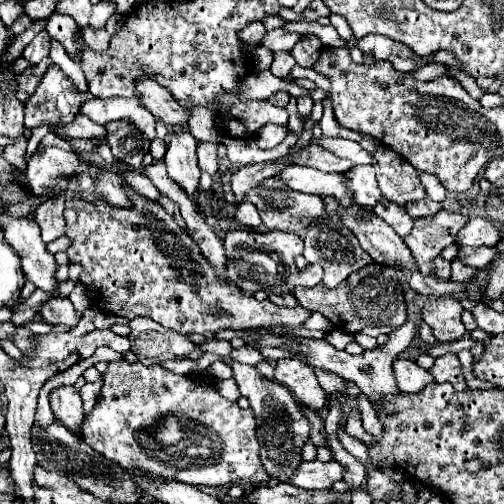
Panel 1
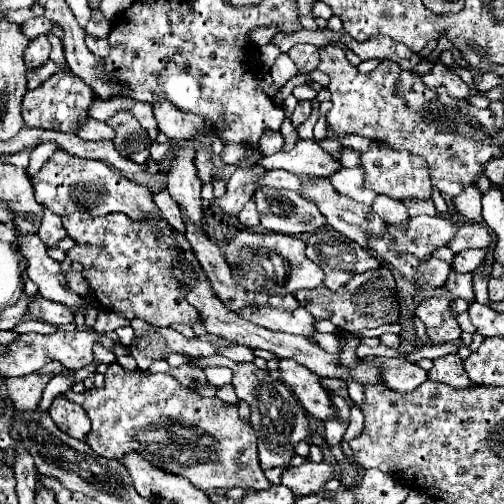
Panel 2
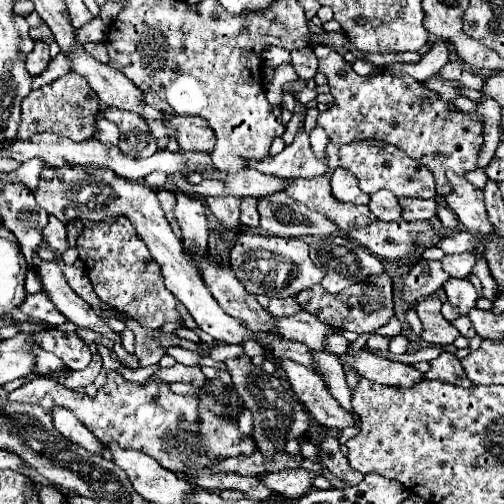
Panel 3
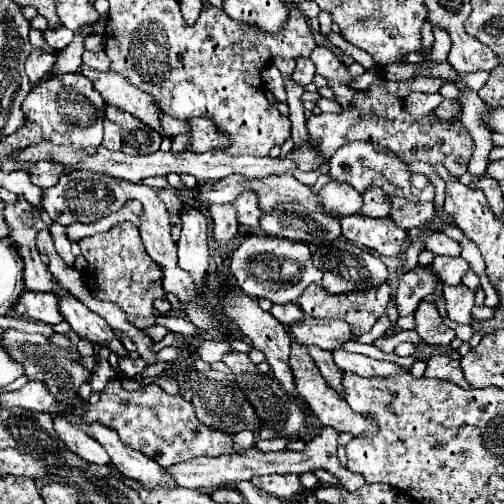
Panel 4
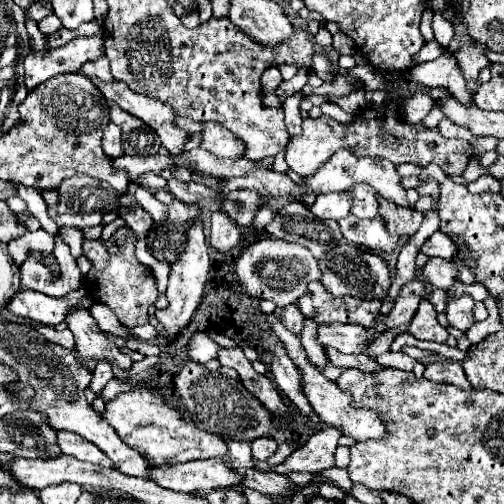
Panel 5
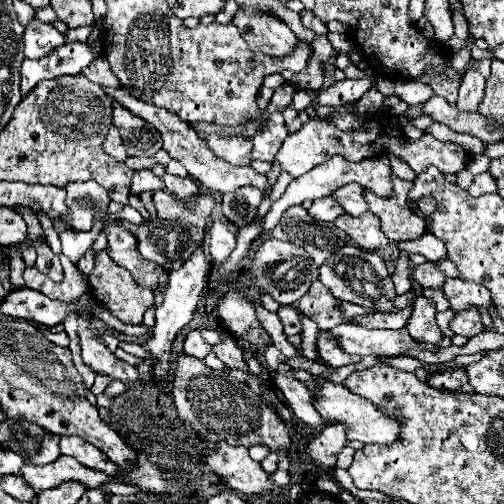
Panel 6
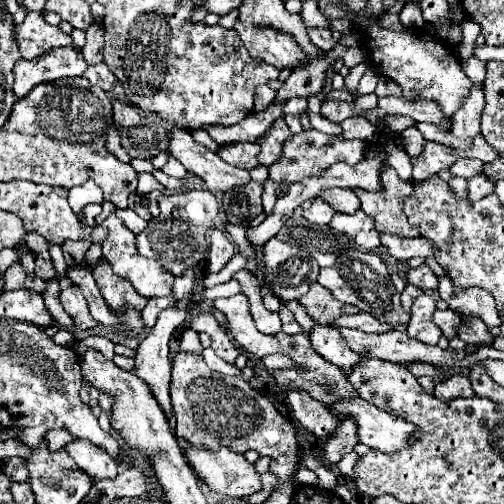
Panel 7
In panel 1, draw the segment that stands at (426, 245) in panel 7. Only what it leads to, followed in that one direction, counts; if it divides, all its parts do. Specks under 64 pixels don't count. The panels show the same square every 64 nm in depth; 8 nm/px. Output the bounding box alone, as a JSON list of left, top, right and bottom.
[456,218,502,246]

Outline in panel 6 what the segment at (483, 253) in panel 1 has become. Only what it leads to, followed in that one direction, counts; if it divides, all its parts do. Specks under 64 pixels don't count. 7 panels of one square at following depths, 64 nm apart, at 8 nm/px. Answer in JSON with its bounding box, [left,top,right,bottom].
[412,262,446,288]

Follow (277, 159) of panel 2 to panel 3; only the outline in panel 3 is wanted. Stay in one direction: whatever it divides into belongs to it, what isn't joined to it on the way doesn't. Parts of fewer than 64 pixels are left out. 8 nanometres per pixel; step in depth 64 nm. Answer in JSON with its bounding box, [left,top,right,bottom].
[246,126,328,178]

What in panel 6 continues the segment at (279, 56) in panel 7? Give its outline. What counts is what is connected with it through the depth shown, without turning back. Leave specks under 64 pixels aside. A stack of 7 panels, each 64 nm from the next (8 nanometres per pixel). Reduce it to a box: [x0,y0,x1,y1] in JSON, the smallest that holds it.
[232,10,298,58]

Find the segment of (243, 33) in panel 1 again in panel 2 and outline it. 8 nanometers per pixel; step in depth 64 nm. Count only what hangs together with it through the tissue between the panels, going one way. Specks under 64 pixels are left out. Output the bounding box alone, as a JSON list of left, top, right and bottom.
[248,27,277,46]

